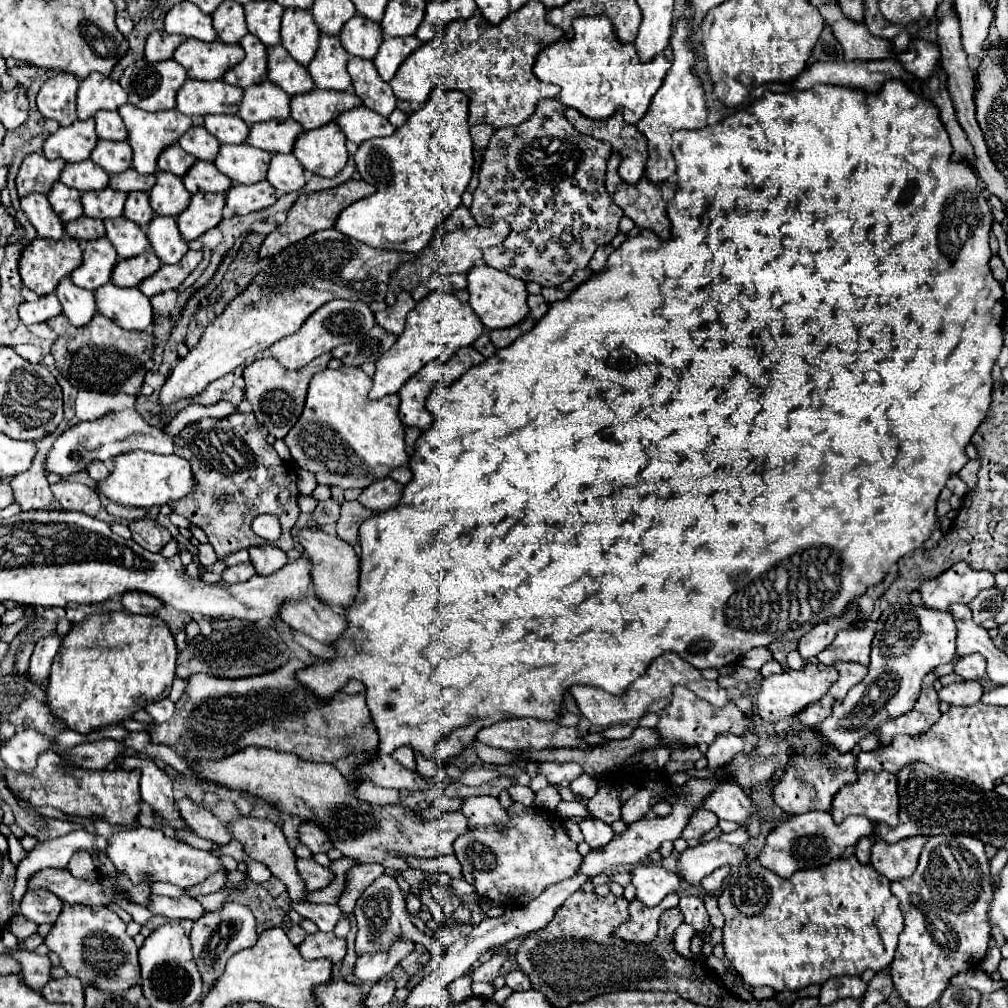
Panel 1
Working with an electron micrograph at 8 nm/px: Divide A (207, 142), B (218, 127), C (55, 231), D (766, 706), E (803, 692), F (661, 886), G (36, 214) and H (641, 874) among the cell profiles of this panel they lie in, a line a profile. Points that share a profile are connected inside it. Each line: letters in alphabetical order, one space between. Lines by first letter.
A
B
C G
D E
F H

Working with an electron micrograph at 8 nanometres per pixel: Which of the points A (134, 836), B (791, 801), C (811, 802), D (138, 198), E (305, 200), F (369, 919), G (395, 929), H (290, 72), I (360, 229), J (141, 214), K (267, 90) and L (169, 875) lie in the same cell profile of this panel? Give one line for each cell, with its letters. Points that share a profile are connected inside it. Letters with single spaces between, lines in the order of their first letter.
A L
B C
D J
E
F G
H
I
K

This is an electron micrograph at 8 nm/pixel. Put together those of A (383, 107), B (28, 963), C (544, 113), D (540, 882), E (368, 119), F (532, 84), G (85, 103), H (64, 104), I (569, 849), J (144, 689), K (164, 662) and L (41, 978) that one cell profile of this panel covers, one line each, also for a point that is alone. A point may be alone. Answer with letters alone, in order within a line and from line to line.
A
B L
C
D I
E
F
G
H
J K

